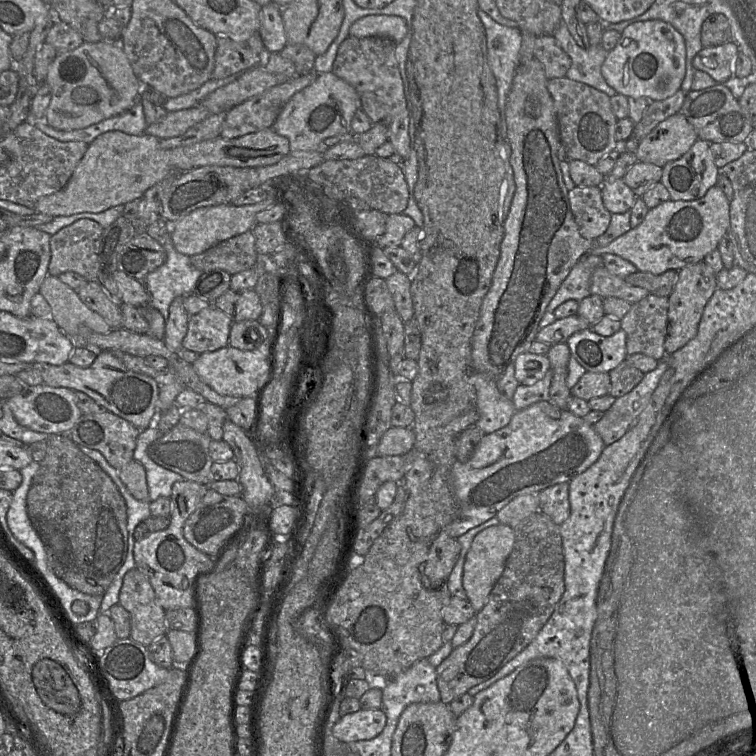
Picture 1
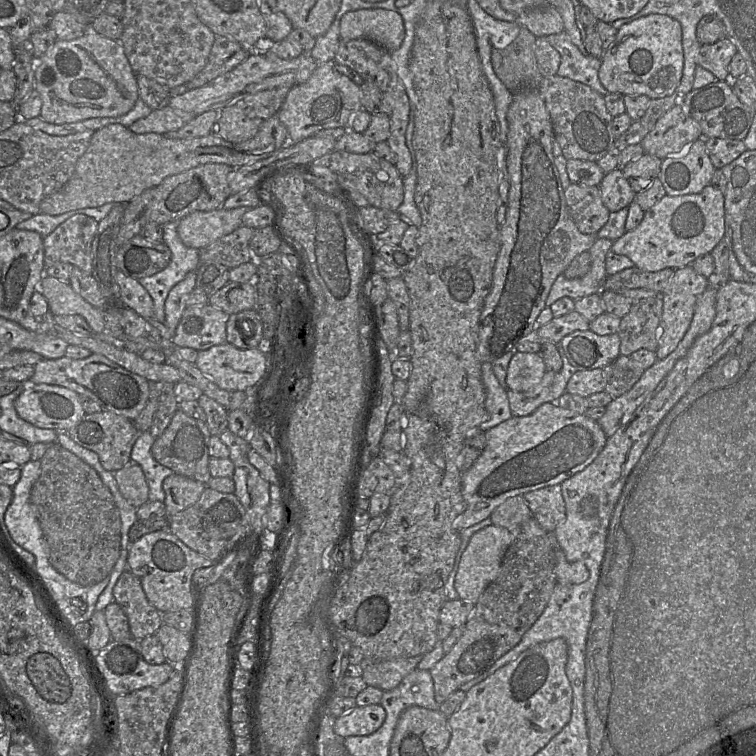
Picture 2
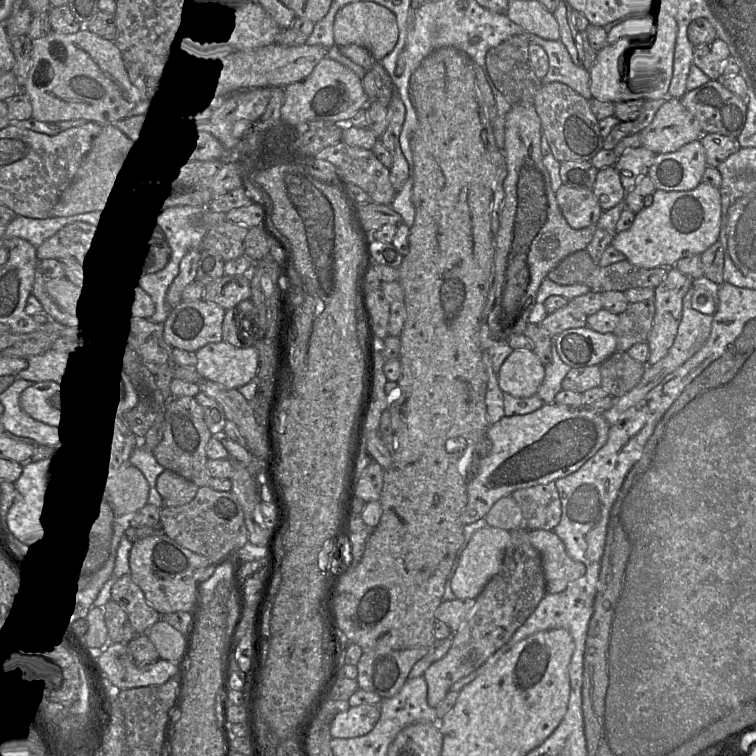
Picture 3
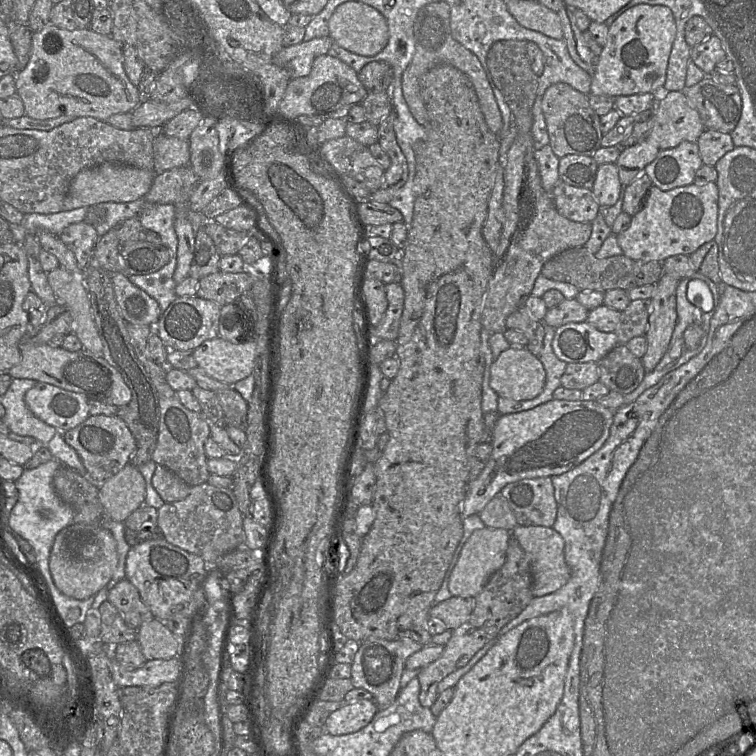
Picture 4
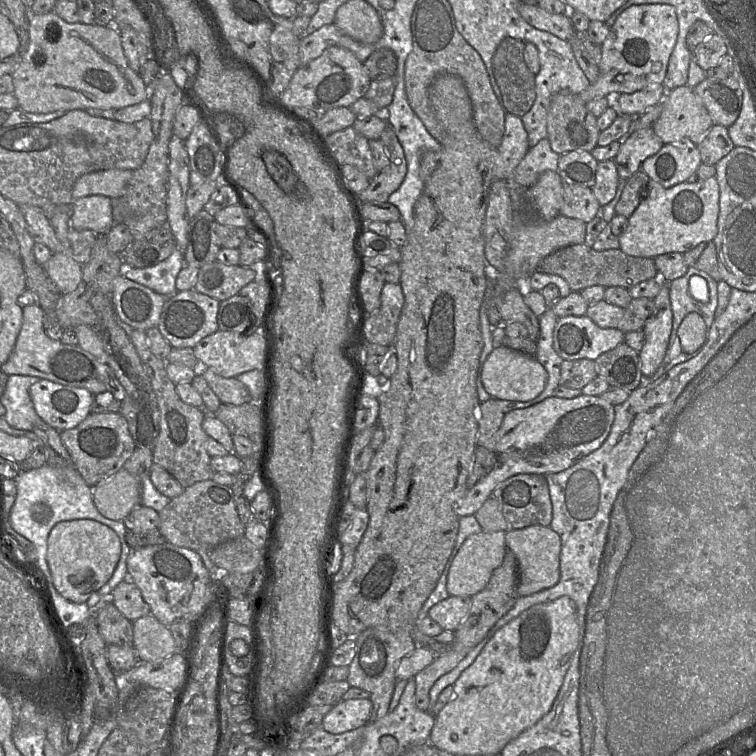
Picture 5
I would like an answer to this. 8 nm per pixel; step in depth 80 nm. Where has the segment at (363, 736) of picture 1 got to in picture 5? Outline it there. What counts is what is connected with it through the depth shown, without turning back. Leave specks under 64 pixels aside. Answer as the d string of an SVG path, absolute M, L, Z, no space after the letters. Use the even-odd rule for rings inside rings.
M369 698L341 700L325 715L322 728L331 734L357 729L369 722L372 706Z

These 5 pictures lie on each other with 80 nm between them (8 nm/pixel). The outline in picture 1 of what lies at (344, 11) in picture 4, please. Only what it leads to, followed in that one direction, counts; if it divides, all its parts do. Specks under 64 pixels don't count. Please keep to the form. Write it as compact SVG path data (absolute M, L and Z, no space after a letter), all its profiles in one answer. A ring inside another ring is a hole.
M368 15L359 18L349 28L349 36L386 37L400 42L407 34L404 19L396 15Z

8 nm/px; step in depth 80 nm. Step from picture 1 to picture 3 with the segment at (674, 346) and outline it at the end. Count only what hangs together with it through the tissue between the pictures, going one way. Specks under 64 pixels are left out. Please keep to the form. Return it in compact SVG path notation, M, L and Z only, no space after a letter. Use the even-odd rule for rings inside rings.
M677 268L668 269L662 282L655 288L654 302L655 314L647 342L649 345L649 358L647 365L652 365L663 358L672 346L677 335L682 318L683 298L689 290L693 279L680 272Z

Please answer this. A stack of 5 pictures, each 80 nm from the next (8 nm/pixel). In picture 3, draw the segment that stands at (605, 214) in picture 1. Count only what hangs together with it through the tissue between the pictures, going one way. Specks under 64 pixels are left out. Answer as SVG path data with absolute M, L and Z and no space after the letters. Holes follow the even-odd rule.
M562 184L556 191L560 210L574 229L596 225L603 212L591 189L578 189Z

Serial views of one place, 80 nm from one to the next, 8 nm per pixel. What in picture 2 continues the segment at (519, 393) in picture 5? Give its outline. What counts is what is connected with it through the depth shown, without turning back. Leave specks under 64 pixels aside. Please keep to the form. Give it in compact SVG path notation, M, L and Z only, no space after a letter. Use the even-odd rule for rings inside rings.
M514 352L507 369L507 389L523 392L537 385L547 371L540 353Z

